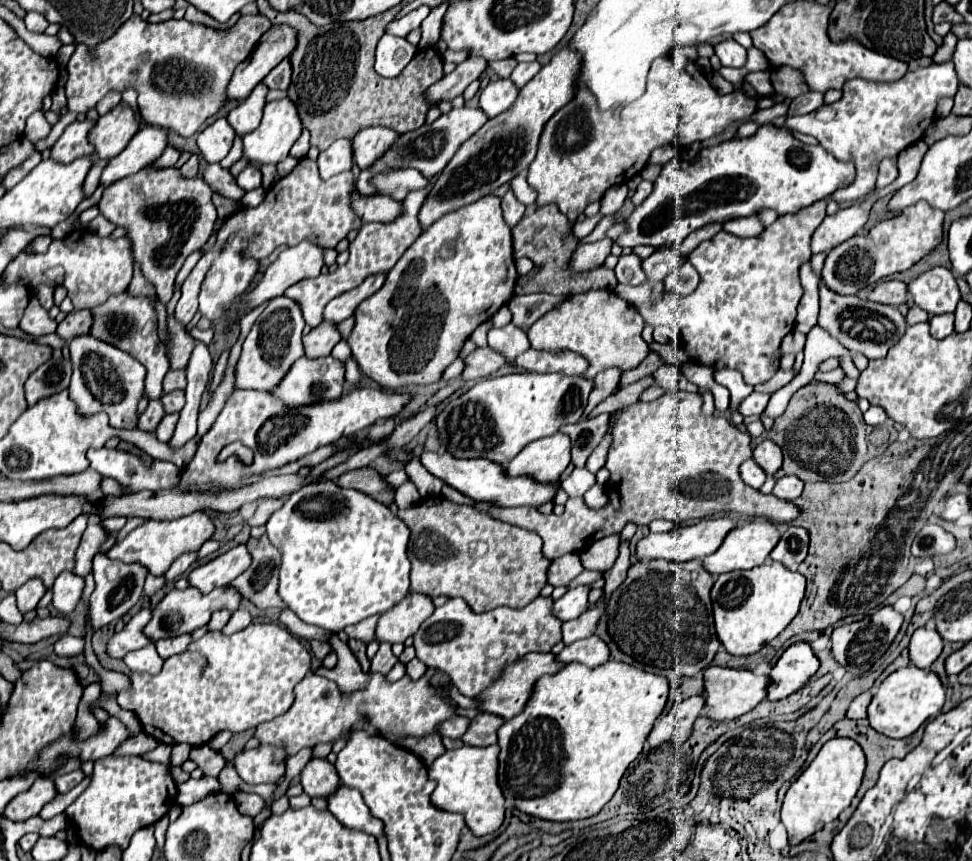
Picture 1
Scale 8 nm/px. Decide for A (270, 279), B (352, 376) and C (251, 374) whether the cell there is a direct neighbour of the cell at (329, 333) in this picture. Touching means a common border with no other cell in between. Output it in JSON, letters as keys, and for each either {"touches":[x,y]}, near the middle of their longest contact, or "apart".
{"A":"apart","B":"apart","C":{"touches":[302,345]}}

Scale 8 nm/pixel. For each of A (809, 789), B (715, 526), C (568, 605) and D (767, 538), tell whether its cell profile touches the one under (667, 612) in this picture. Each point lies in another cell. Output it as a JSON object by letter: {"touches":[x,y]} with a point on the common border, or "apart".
{"A":"apart","B":{"touches":[669,560]},"C":"apart","D":{"touches":[706,570]}}

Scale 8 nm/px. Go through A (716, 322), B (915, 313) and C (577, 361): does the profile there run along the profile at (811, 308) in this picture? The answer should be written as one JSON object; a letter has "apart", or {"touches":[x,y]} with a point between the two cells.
{"A":{"touches":[802,295]},"B":"apart","C":"apart"}

